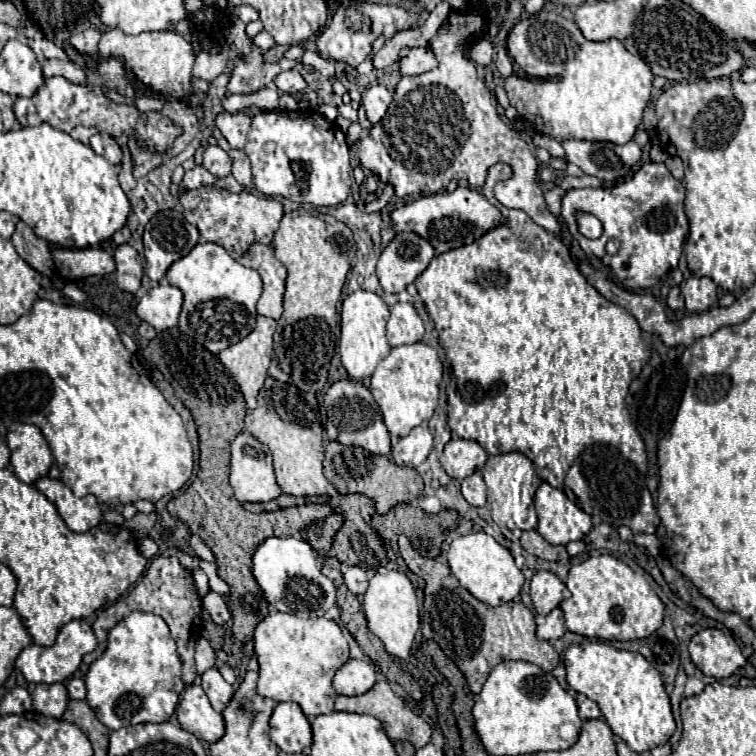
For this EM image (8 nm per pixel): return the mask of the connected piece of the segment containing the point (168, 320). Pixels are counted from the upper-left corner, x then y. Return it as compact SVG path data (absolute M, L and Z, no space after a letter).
M159 283L145 297L141 297L135 311L141 321L153 325L157 331L165 331L177 327L181 305L183 293L169 283Z

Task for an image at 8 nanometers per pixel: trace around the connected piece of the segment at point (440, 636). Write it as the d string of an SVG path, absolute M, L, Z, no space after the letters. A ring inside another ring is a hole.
M401 535L399 537L399 553L401 557L405 559L407 567L425 579L425 601L423 601L423 617L421 617L421 631L423 631L423 637L425 639L433 639L439 643L439 647L445 651L445 655L449 659L455 661L455 665L465 673L465 679L471 687L473 693L479 693L483 689L483 683L487 681L489 673L493 671L493 667L499 663L499 661L505 661L505 659L521 659L521 661L527 661L527 663L533 663L537 667L541 667L543 671L551 671L553 667L559 665L559 653L551 647L549 641L541 641L537 639L535 635L535 615L529 607L525 607L521 601L511 601L511 603L503 603L499 607L491 607L491 605L485 605L481 603L479 599L475 599L467 589L463 589L459 585L459 581L455 579L455 575L451 573L449 565L443 565L439 563L437 559L427 559L427 557L421 557L413 547L411 547L411 541Z

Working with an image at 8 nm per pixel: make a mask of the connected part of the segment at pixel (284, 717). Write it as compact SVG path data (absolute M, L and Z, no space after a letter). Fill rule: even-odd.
M279 703L271 715L269 737L285 753L303 753L313 743L313 731L297 703Z

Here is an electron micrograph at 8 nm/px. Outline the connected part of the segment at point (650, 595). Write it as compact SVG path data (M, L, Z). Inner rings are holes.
M613 555L589 557L587 561L573 565L567 589L571 591L571 597L561 603L561 609L571 633L605 641L633 641L651 635L663 625L665 605L657 593L649 587L643 575L637 575Z

